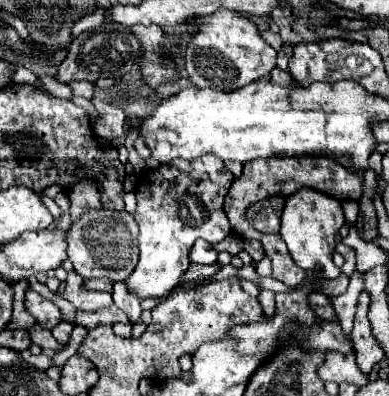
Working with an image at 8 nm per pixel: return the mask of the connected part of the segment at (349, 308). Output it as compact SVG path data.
M354 272L348 290L339 295L338 298L332 298L332 306L334 306L336 316L340 320L342 332L346 332L346 340L350 340L350 328L354 326L354 314L356 314L356 304L358 304L360 290L364 290L364 276Z

